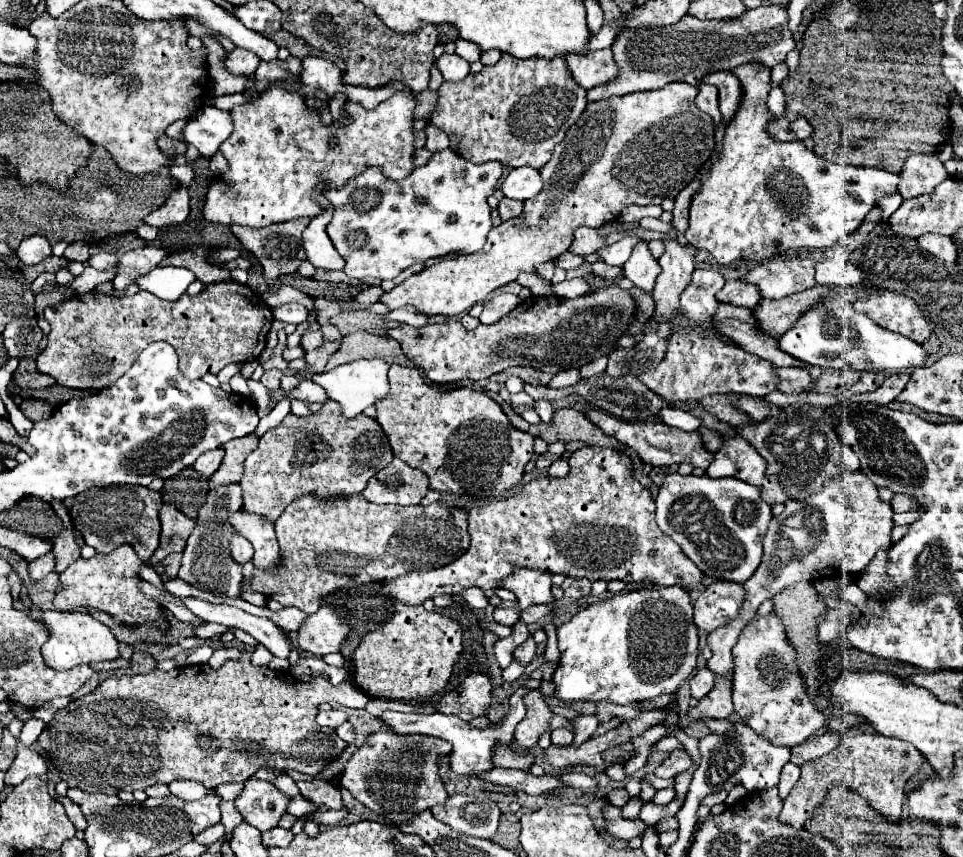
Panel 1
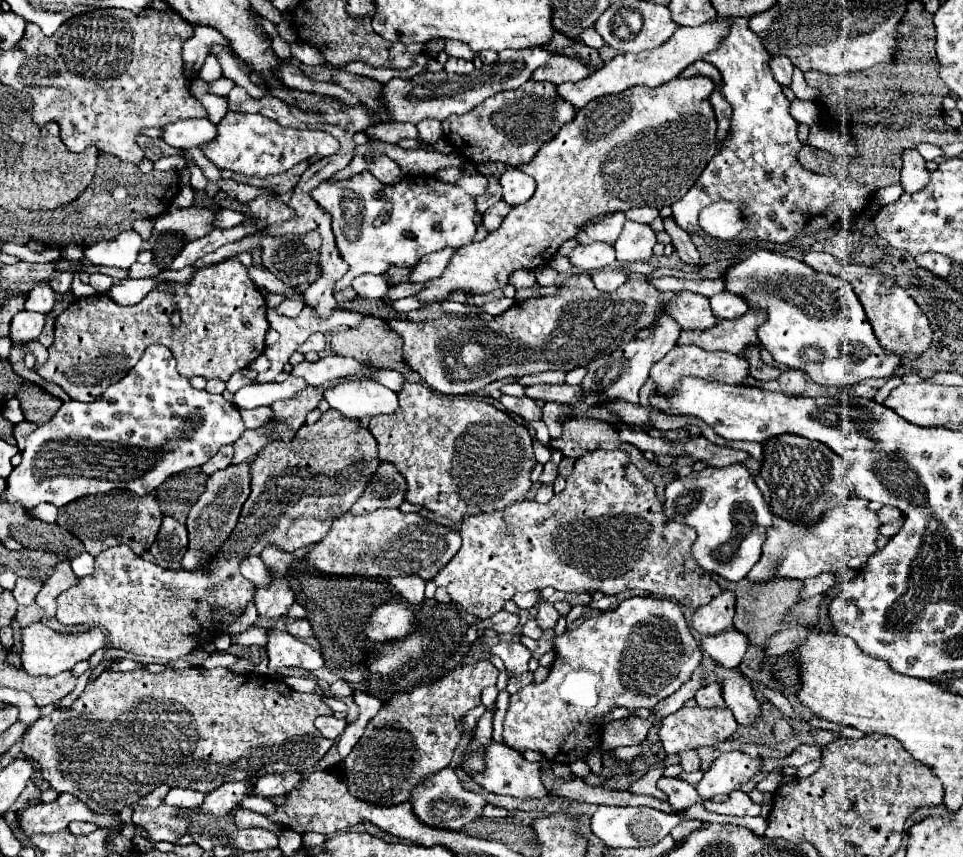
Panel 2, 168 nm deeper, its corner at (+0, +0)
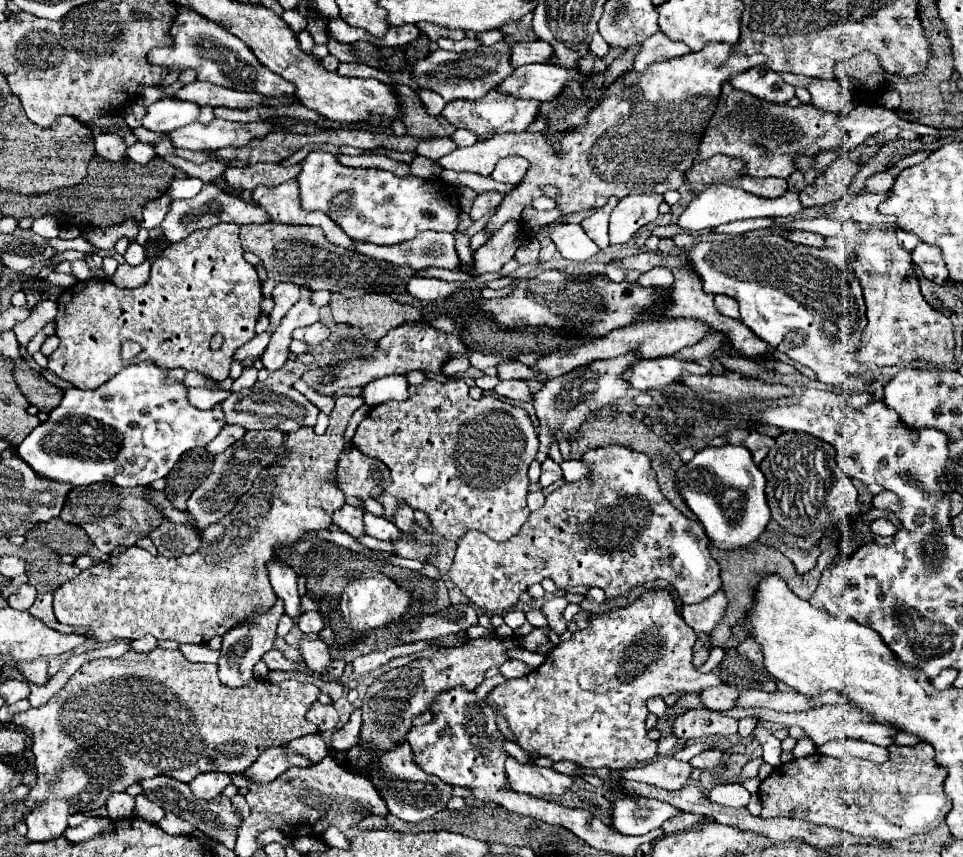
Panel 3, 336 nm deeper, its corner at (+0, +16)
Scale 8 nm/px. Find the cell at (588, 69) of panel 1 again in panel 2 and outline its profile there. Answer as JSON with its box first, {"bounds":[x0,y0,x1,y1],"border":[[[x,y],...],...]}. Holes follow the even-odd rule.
{"bounds":[531,56,595,84],"border":[[[555,56],[549,64],[537,68],[531,78],[541,80],[541,82],[563,84],[563,82],[579,82],[593,72],[595,72],[595,68],[589,68],[589,64],[581,64],[581,60],[577,60],[577,58]]]}

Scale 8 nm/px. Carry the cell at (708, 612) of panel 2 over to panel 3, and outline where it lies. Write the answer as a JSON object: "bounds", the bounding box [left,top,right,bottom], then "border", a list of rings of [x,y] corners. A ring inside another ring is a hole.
{"bounds":[681,590,725,634],"border":[[[717,590],[713,596],[709,596],[707,600],[693,604],[693,606],[683,606],[681,608],[681,618],[685,620],[687,626],[691,626],[697,634],[709,634],[715,624],[719,624],[719,620],[725,614],[725,594],[721,590]]]}

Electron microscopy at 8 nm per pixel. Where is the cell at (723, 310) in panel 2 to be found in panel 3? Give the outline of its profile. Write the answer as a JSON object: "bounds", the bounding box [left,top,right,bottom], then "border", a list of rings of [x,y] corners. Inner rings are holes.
{"bounds":[715,296,739,318],"border":[[[715,296],[715,308],[727,318],[739,318],[739,304],[729,296]]]}

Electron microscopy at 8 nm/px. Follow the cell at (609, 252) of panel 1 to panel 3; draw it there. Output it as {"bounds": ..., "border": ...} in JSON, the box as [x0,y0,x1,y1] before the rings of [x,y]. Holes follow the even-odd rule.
{"bounds":[545,224,599,262],"border":[[[547,224],[545,230],[563,258],[585,262],[599,252],[599,246],[585,234],[579,224]]]}

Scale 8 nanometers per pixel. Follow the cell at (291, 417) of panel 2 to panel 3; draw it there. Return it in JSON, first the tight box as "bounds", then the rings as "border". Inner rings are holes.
{"bounds":[303,322,511,394],"border":[[[405,322],[397,328],[393,328],[385,338],[379,340],[379,350],[369,354],[365,360],[357,360],[357,362],[347,362],[343,364],[339,376],[335,376],[335,380],[331,384],[321,384],[321,378],[325,374],[323,368],[317,368],[317,370],[309,370],[303,374],[303,380],[313,388],[317,390],[319,394],[335,394],[339,388],[363,388],[369,380],[375,380],[375,378],[383,378],[383,376],[389,376],[389,374],[407,374],[411,370],[425,370],[425,372],[433,372],[433,374],[439,374],[439,370],[443,368],[445,362],[449,362],[453,356],[467,356],[469,358],[469,364],[473,368],[487,368],[487,366],[495,366],[499,362],[505,362],[505,360],[511,360],[507,356],[489,356],[485,352],[479,352],[479,350],[473,350],[473,348],[467,348],[455,334],[443,334],[441,330],[433,328],[429,322]]]}

